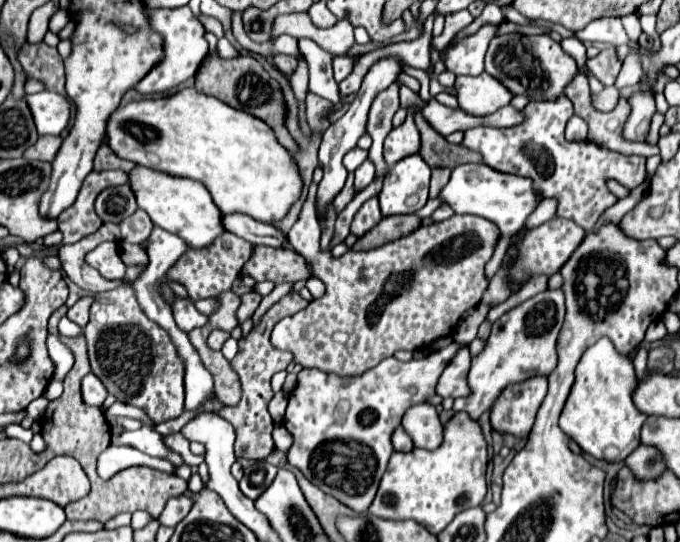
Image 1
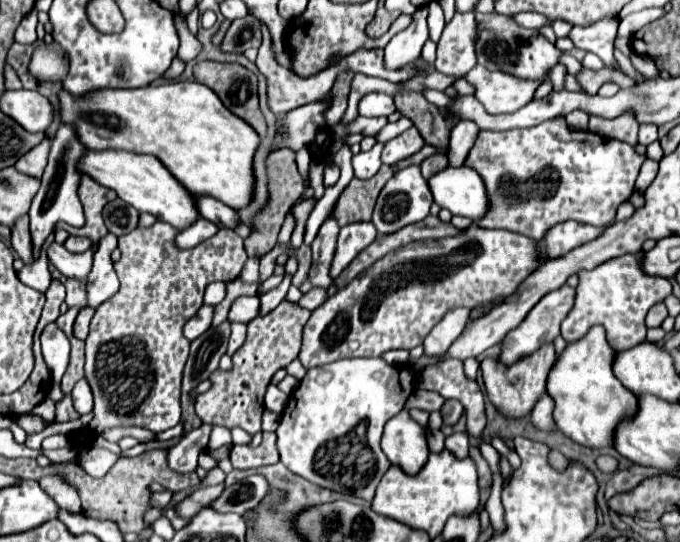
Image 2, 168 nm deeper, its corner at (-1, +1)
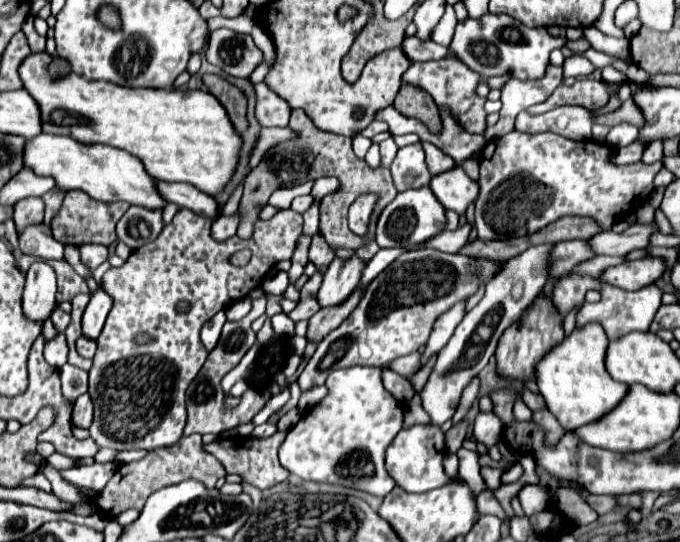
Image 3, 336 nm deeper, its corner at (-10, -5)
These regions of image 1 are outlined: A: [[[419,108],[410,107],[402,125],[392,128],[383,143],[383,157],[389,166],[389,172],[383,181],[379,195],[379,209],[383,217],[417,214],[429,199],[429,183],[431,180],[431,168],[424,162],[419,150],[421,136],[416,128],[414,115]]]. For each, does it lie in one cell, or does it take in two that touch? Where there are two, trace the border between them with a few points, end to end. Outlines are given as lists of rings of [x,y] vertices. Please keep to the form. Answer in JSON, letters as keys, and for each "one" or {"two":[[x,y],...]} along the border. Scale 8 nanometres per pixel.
{"A":{"two":[[418,154],[409,154],[389,168]]}}

